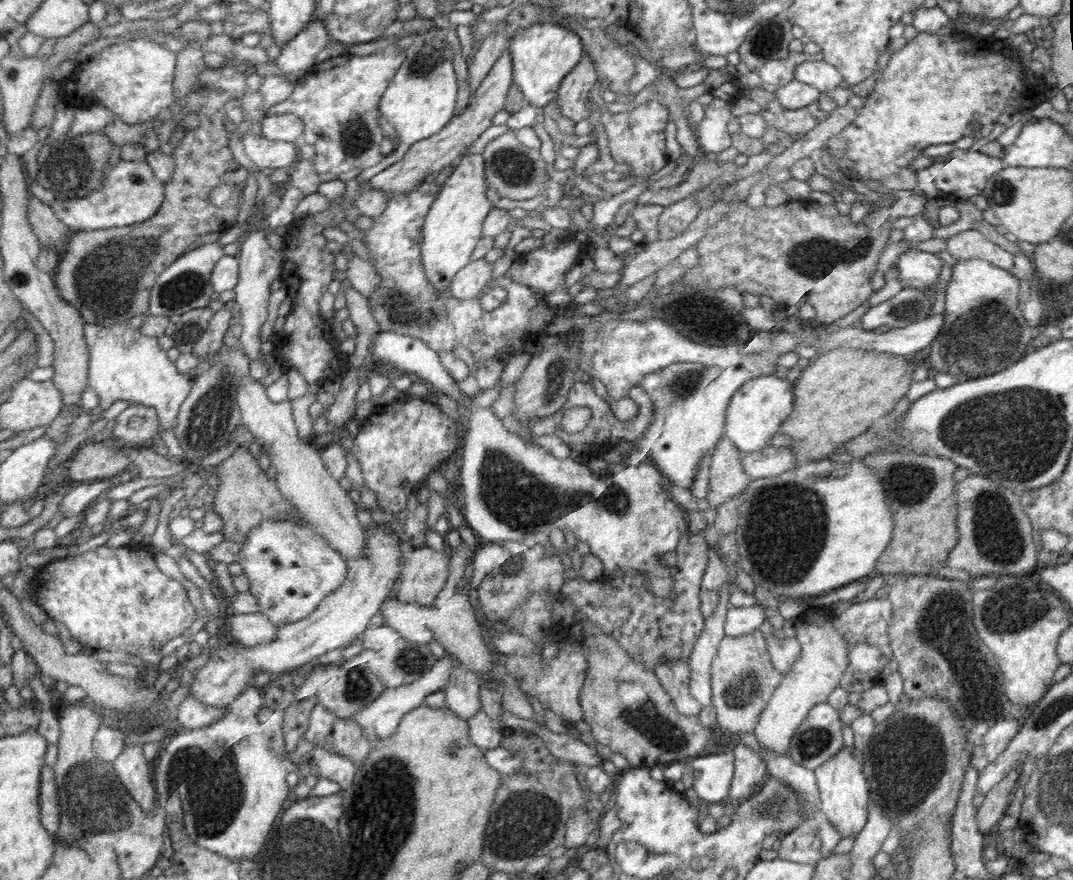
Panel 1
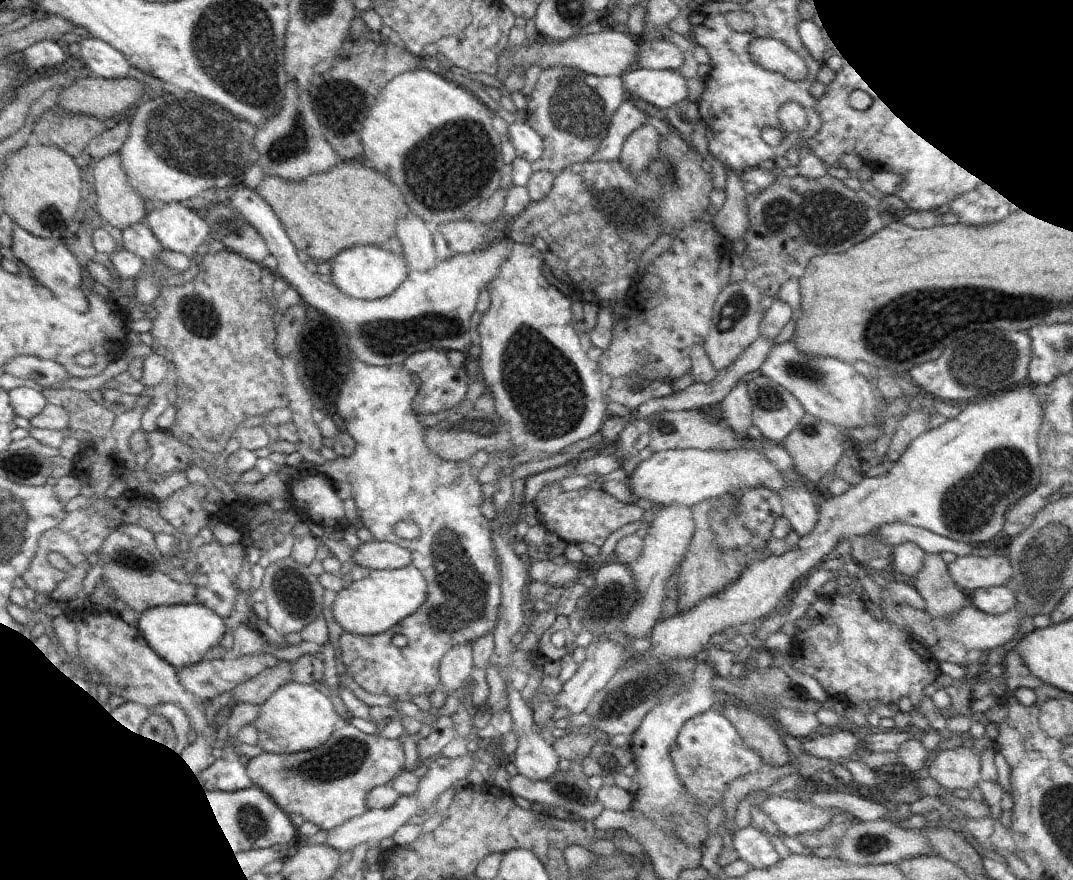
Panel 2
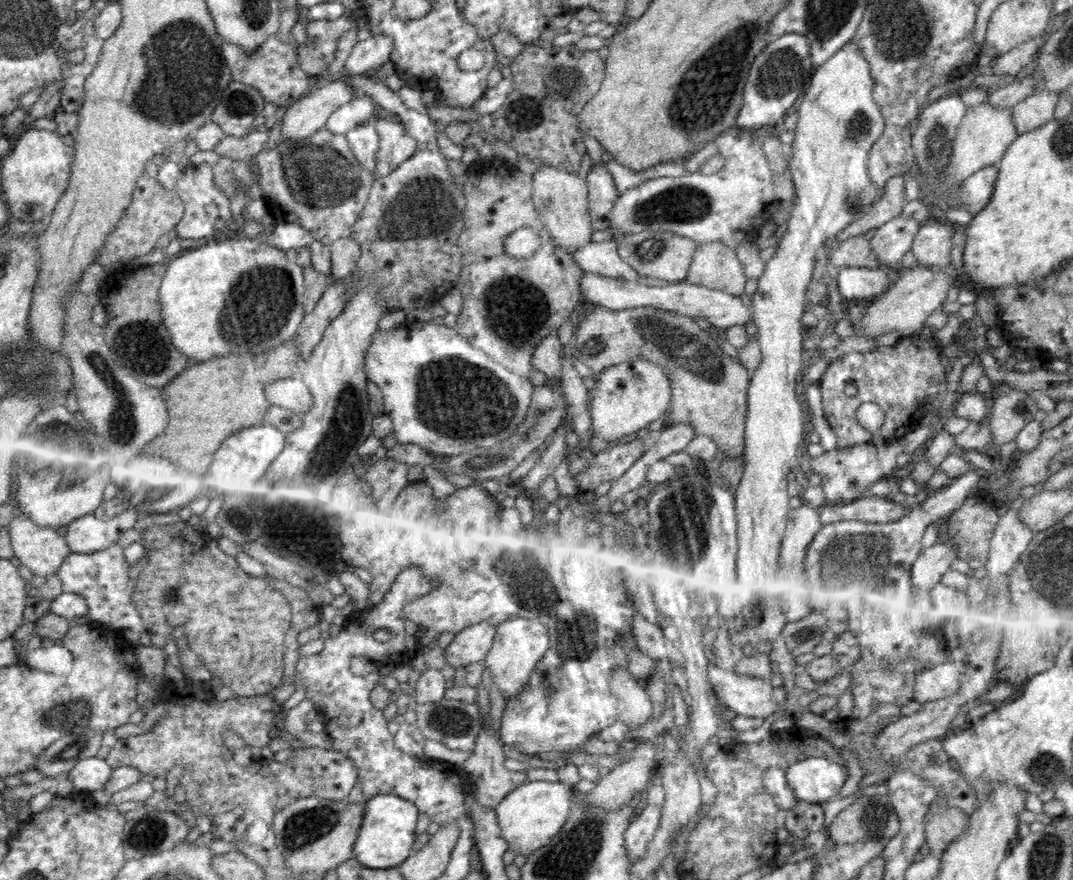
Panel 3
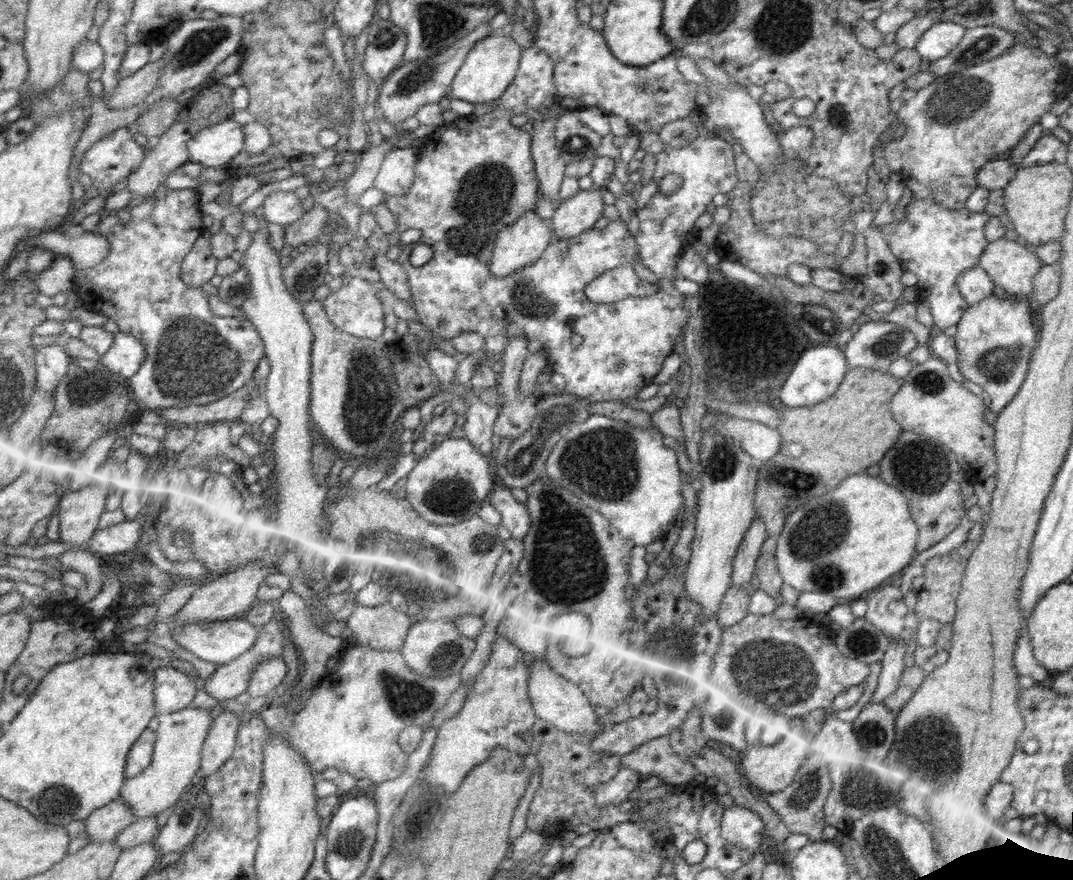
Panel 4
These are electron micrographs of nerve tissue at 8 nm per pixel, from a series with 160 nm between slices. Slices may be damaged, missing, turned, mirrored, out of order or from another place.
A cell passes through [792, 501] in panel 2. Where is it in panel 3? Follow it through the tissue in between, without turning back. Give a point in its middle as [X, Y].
[720, 308]

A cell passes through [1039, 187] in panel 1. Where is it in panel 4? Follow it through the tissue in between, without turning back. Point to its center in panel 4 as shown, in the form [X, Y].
[1036, 201]

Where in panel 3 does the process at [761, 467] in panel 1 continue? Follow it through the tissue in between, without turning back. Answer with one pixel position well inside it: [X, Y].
[290, 393]

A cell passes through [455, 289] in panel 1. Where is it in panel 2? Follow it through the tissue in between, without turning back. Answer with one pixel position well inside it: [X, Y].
[375, 555]

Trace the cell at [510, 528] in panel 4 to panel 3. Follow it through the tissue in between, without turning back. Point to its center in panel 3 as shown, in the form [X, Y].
[546, 357]

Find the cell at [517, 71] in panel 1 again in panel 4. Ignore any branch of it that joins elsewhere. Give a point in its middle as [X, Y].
[632, 30]

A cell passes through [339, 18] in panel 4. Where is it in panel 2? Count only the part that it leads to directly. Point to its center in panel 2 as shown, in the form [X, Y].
[311, 864]

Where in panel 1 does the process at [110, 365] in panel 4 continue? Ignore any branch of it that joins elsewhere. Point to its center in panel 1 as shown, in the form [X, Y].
[21, 475]

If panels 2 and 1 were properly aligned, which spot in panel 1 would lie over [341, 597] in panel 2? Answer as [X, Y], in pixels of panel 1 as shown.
[479, 209]

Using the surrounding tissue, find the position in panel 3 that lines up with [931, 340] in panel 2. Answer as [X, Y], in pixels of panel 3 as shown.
[728, 98]

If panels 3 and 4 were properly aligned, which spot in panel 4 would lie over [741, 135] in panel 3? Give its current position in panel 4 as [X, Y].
[378, 773]

